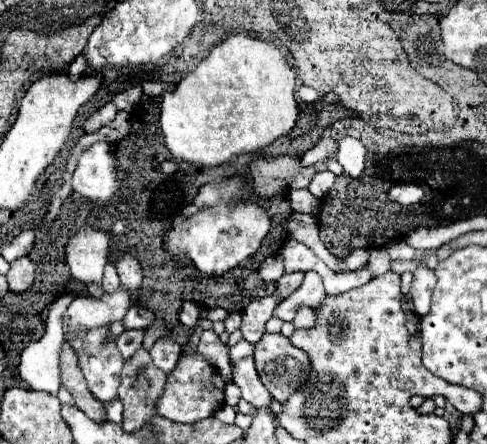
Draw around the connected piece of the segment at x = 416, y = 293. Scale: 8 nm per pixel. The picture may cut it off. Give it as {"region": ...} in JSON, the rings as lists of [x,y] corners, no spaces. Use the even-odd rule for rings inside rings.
{"region":[[[419,263],[413,271],[413,283],[411,283],[411,299],[415,301],[415,313],[423,317],[429,311],[431,305],[431,293],[435,289],[435,271],[429,269],[425,263]]]}

